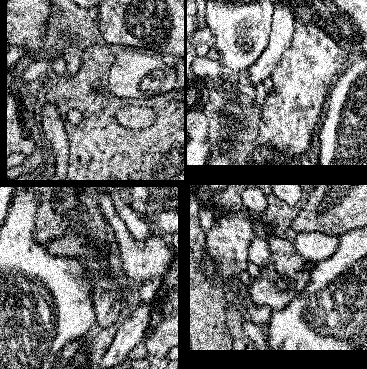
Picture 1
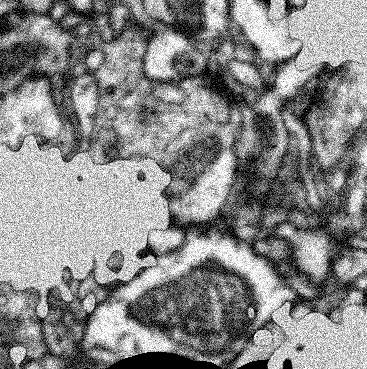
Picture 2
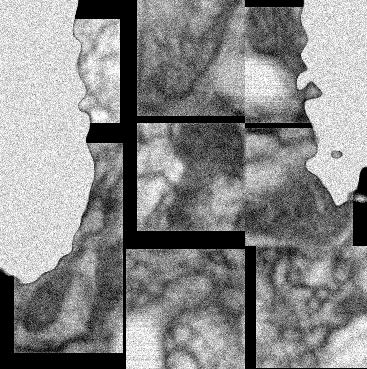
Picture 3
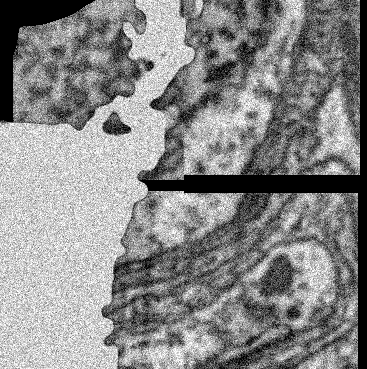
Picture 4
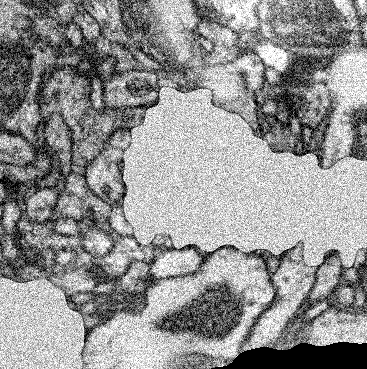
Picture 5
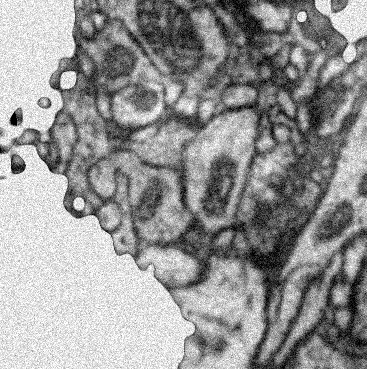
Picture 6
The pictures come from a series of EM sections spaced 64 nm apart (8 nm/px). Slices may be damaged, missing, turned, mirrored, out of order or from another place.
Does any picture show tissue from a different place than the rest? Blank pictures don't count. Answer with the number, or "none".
4

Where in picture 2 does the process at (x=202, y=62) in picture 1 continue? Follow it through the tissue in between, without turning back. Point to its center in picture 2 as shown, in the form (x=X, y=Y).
(x=246, y=73)

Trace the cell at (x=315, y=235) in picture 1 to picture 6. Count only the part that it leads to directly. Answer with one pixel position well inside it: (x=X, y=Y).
(x=170, y=266)

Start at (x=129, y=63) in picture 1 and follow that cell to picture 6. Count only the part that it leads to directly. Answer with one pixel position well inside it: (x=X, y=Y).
(x=141, y=105)

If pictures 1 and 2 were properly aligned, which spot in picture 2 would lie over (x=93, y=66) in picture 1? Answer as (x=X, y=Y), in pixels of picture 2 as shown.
(x=135, y=42)

